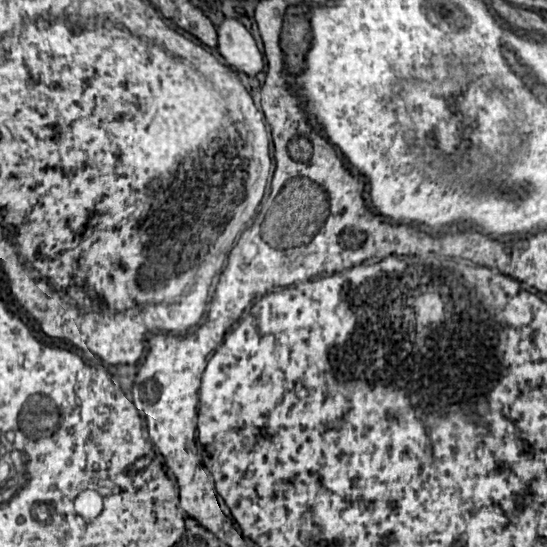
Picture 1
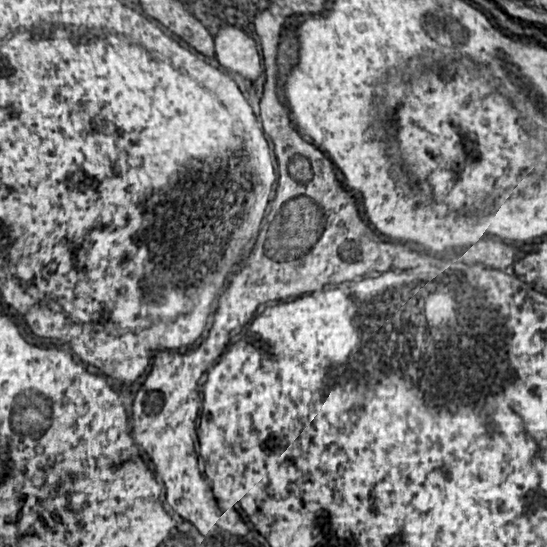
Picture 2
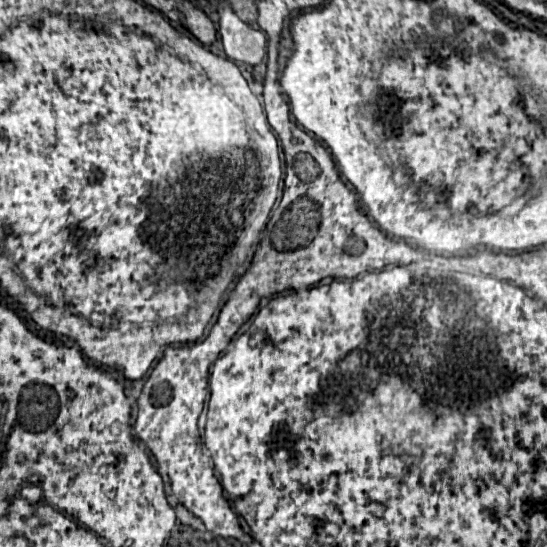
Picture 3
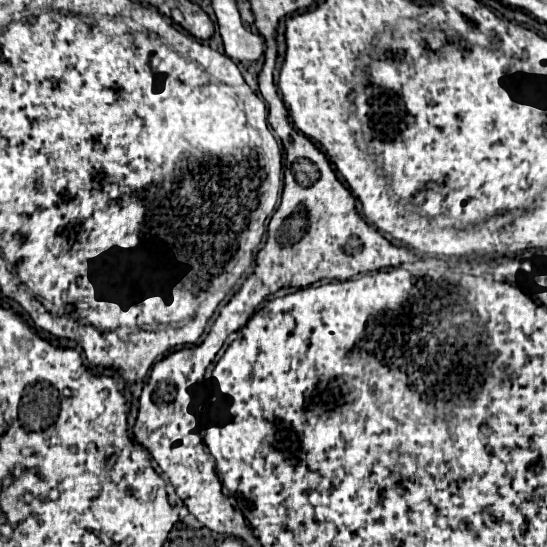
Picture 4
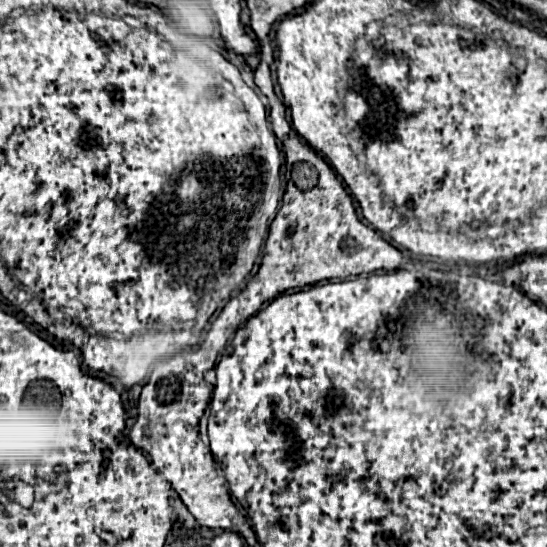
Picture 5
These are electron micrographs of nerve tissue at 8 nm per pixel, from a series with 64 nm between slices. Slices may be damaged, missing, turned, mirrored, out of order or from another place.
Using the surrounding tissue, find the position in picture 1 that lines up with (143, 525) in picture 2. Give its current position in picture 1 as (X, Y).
(154, 526)

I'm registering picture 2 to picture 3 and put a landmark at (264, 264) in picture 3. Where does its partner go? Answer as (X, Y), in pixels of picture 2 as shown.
(259, 270)

